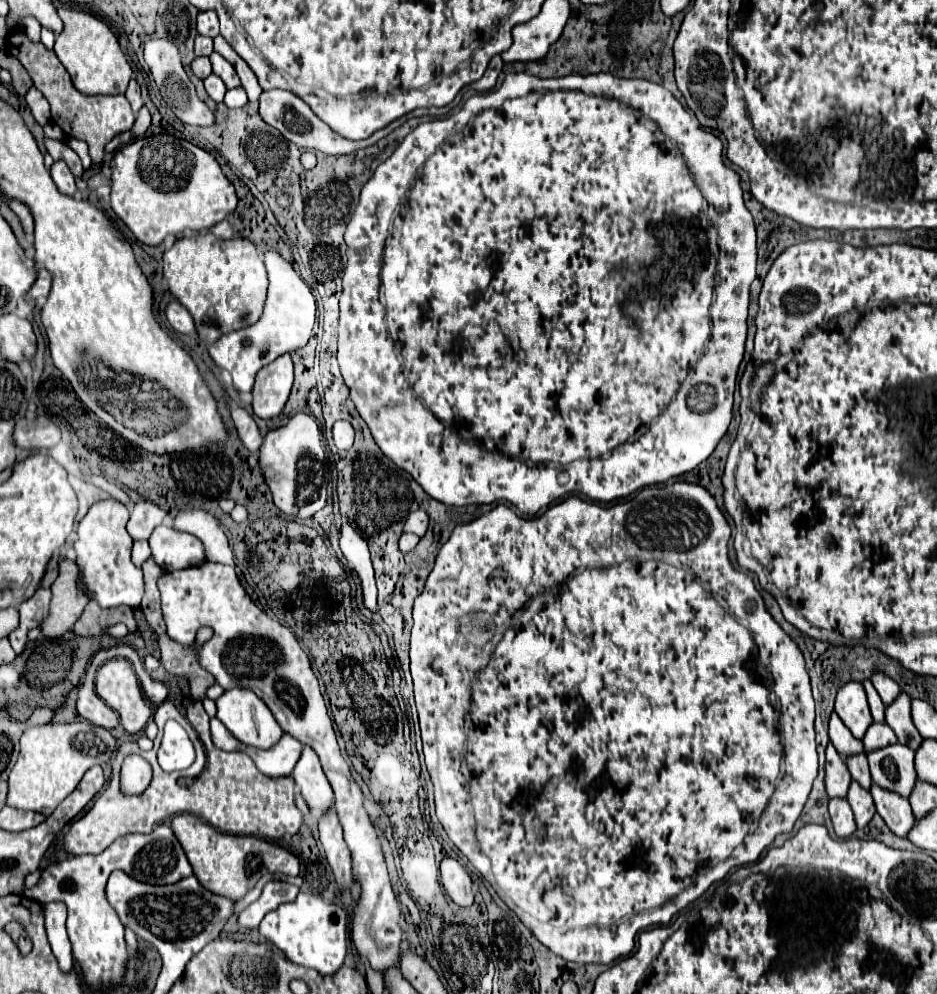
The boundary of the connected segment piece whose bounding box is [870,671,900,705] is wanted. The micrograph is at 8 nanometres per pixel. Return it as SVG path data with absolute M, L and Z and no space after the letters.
M876 671L870 681L872 681L872 685L876 687L876 691L880 693L880 697L886 705L890 705L900 693L900 685L894 679L888 679L888 675L884 675L882 671Z

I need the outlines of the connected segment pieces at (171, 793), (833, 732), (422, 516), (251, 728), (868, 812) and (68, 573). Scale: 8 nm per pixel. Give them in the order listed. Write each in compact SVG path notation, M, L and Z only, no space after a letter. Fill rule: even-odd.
M194 701L188 705L188 713L186 719L192 723L192 727L196 729L196 733L200 735L200 741L204 743L206 755L208 755L208 763L204 767L204 771L190 783L178 783L178 773L166 773L160 769L160 765L156 761L150 761L146 751L140 751L138 745L134 741L126 741L124 745L118 747L116 759L112 761L112 779L108 783L108 787L104 789L102 795L98 795L98 799L94 801L92 809L82 815L78 821L74 821L70 825L70 831L64 835L64 845L66 851L70 855L82 855L82 853L102 853L114 839L128 835L128 833L150 833L156 825L169 821L178 813L192 813L198 815L200 819L208 821L212 827L216 827L222 833L240 833L240 835L254 835L260 839L268 839L268 841L278 841L282 835L294 835L300 825L302 825L302 813L298 811L298 807L294 805L294 779L292 777L268 777L264 773L260 773L256 769L256 765L252 763L252 759L244 753L244 751L234 751L234 753L226 753L222 749L218 749L212 739L210 739L210 719L202 707L200 701ZM130 753L138 753L142 755L150 765L152 765L152 783L146 787L144 793L140 795L124 795L120 791L120 767L126 755Z
M836 713L830 715L828 733L830 733L830 741L834 743L834 747L838 749L838 753L842 757L848 757L848 755L854 755L854 753L862 753L864 751L862 741L860 739L852 739L852 735L848 735L848 729L844 727L844 723L840 721L840 717Z
M416 511L416 513L408 515L408 519L404 523L404 531L422 537L426 533L426 529L428 529L428 515L424 511Z
M230 689L230 691L224 691L222 697L216 699L216 707L218 707L218 715L216 717L244 745L258 747L258 749L268 749L274 743L278 743L278 739L282 737L282 729L276 723L272 711L266 707L266 703L260 697L254 695L254 691L248 691L248 689Z
M852 781L850 783L850 789L848 789L848 795L846 795L852 811L854 811L854 817L856 817L856 825L862 829L868 825L868 821L874 817L876 809L874 809L874 801L872 801L872 795L870 791L866 791L864 787L860 787L860 783Z
M70 559L60 563L60 575L52 585L52 605L50 615L40 625L44 637L62 637L72 631L74 623L80 619L90 597L80 589L78 565Z

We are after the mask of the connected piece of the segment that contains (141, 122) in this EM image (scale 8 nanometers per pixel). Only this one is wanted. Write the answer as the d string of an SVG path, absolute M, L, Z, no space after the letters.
M142 107L142 109L138 111L136 123L134 123L134 127L130 129L130 133L134 133L136 137L140 137L140 135L144 135L144 131L146 131L148 127L150 127L150 113L148 113L146 107Z

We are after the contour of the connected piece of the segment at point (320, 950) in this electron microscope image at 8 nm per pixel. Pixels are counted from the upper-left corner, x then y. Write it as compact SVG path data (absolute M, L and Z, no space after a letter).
M299 892L296 901L284 903L267 915L263 925L260 939L272 941L292 963L312 967L322 975L330 975L342 967L348 945L348 915L342 907L324 903L320 895Z

